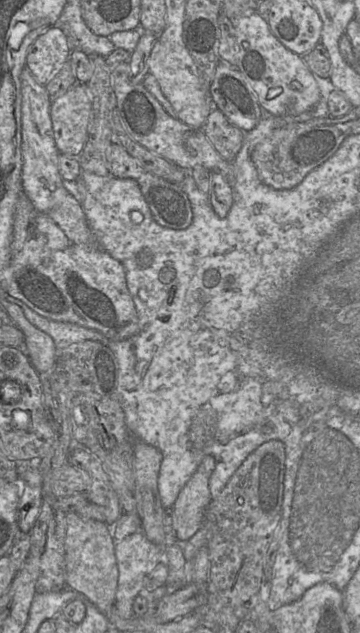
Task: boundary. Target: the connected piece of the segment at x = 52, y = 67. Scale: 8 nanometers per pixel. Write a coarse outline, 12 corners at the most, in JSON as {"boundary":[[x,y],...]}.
{"boundary":[[53,26],[30,46],[26,67],[45,85],[69,60],[65,30]]}

